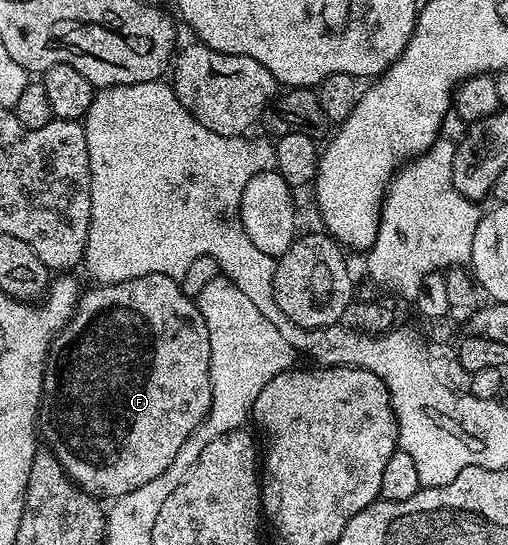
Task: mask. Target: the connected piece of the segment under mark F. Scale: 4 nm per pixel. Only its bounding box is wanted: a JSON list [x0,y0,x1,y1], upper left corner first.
[40,273,212,501]

